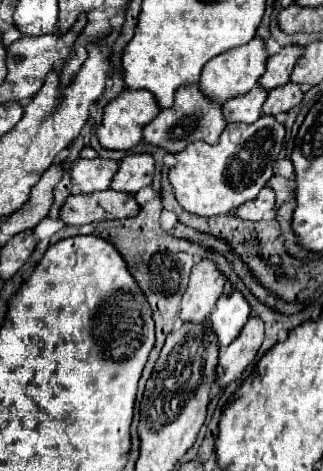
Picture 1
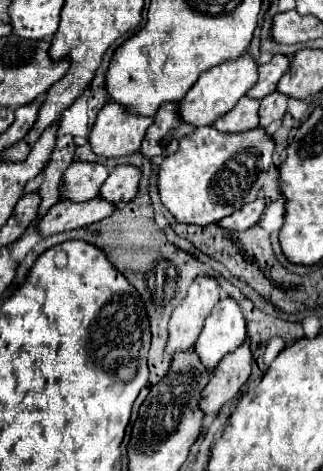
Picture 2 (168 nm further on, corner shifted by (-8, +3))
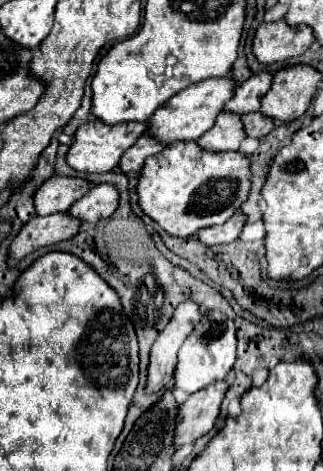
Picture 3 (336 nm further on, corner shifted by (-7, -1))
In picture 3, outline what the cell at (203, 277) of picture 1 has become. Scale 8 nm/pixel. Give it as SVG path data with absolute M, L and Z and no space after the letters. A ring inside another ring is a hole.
M185 299L169 319L167 327L159 333L157 341L151 349L151 363L149 363L149 379L147 391L155 393L163 387L171 385L173 371L177 365L177 353L187 335L199 323L201 313L199 305L193 299Z

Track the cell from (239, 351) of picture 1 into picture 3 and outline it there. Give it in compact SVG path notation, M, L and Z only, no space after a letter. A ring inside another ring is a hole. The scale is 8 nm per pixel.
M215 381L205 389L193 393L181 407L175 427L175 445L197 441L201 435L209 433L215 427L219 417L219 407L229 389L227 381Z

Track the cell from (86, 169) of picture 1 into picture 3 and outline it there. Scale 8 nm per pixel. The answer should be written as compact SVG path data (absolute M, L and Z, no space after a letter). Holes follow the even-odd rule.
M53 175L35 193L37 215L67 211L75 201L85 197L89 189L91 189L91 183L87 179Z

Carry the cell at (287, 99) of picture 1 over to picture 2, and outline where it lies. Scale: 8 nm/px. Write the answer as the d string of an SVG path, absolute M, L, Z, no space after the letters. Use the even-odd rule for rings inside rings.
M278 91L260 99L260 109L258 109L260 127L268 127L272 121L282 119L284 113L286 113L286 103L288 103L288 97L278 93Z

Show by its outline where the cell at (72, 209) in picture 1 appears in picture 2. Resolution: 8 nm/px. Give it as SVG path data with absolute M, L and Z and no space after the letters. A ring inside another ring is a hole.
M96 197L84 203L74 203L74 201L58 201L48 209L44 217L38 219L36 229L42 233L42 237L50 237L54 233L70 231L70 229L80 229L90 223L102 221L114 211L112 203Z

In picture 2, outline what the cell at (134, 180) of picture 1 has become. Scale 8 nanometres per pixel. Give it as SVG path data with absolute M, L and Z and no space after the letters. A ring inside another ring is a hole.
M118 165L108 179L104 181L104 185L100 187L98 197L112 203L112 205L124 205L128 201L132 201L136 197L136 189L138 189L138 181L140 181L140 169L132 167L132 165Z

